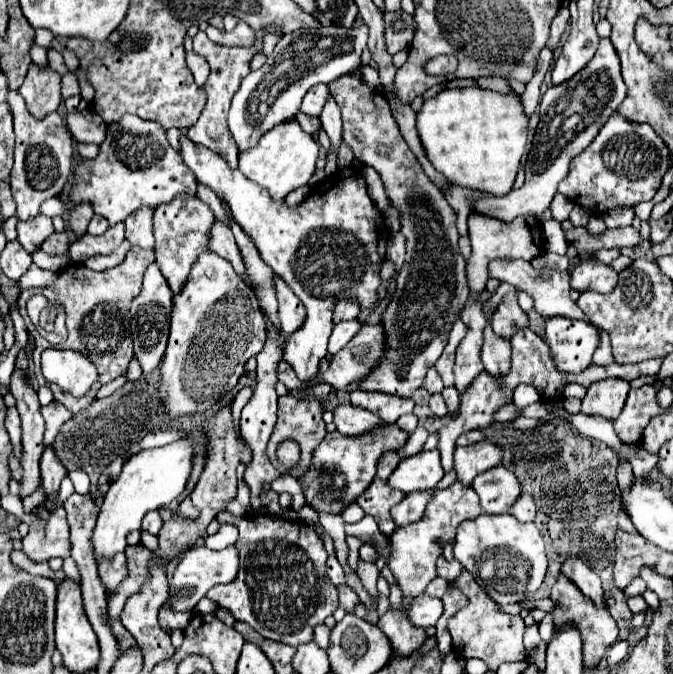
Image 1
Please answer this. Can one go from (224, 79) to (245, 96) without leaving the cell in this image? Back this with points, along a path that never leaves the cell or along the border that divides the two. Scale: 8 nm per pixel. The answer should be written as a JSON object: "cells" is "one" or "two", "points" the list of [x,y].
{"cells":"two","points":[[239,154],[236,142],[233,140],[232,134],[228,129],[228,113],[230,112],[233,96],[240,88],[244,77],[251,71]]}

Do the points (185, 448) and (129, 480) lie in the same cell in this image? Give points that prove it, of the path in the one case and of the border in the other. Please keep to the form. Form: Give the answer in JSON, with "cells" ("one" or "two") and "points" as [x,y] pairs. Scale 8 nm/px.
{"cells":"one","points":[[156,468]]}

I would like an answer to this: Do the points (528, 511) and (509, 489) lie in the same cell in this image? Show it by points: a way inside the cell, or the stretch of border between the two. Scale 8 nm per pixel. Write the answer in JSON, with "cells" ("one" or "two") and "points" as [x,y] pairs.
{"cells":"two","points":[[509,514],[513,502],[516,502],[516,499],[520,496],[520,493],[523,490]]}

